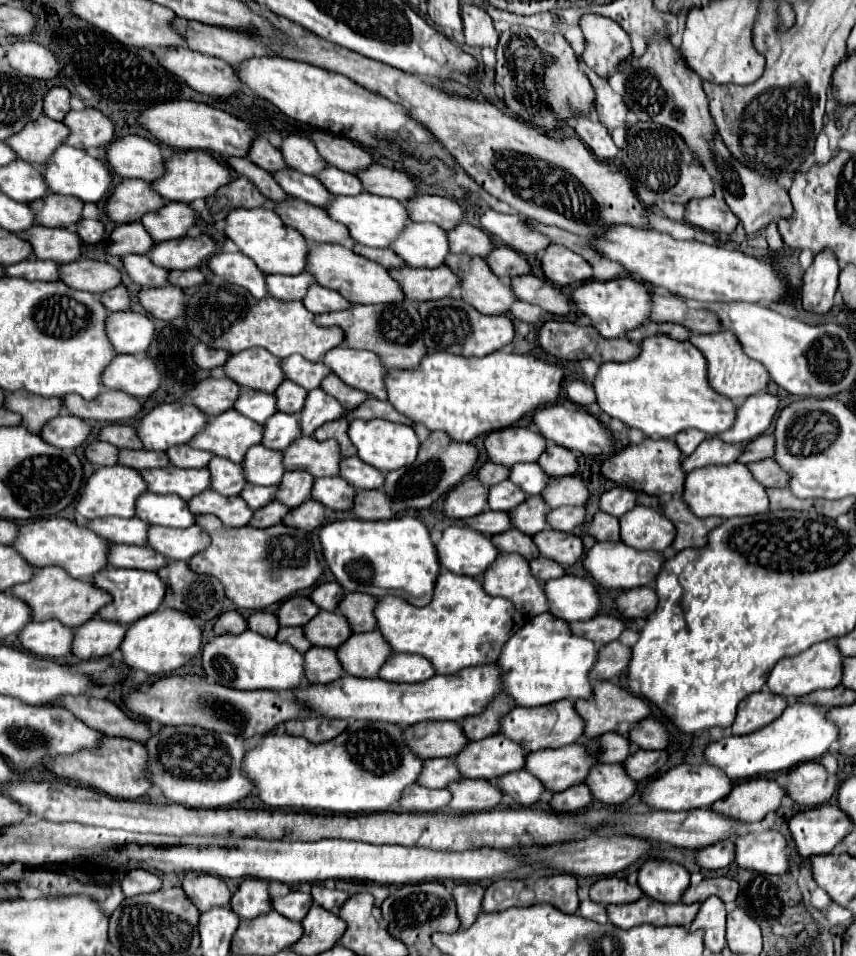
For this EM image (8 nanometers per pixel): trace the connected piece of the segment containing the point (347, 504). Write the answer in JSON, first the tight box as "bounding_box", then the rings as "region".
{"bounding_box":[310,477,356,511],"region":[[[320,477],[320,479],[314,479],[310,497],[320,501],[328,509],[348,511],[348,509],[352,509],[354,493],[356,493],[356,489],[340,477],[324,477],[324,479]]]}

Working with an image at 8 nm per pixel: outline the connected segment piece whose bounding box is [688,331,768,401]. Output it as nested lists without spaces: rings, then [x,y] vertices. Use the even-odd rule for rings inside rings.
[[[718,331],[718,333],[712,333],[712,335],[692,333],[688,337],[688,341],[694,347],[698,347],[700,353],[706,357],[706,361],[708,361],[708,383],[720,395],[724,395],[732,401],[744,401],[746,397],[760,393],[768,385],[768,371],[764,369],[764,365],[752,361],[740,349],[740,343],[736,341],[736,337],[730,331]]]

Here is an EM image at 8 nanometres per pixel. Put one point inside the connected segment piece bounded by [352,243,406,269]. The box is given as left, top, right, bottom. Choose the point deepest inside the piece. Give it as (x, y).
(387, 258)

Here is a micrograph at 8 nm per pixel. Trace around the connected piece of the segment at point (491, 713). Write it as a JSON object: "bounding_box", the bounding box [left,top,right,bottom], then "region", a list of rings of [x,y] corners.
{"bounding_box":[462,693,514,741],"region":[[[500,693],[500,697],[496,697],[496,701],[492,701],[492,705],[488,705],[488,709],[482,709],[480,715],[462,719],[464,735],[470,741],[480,741],[484,737],[498,733],[500,717],[504,717],[512,707],[514,707],[514,701],[508,695]]]}

